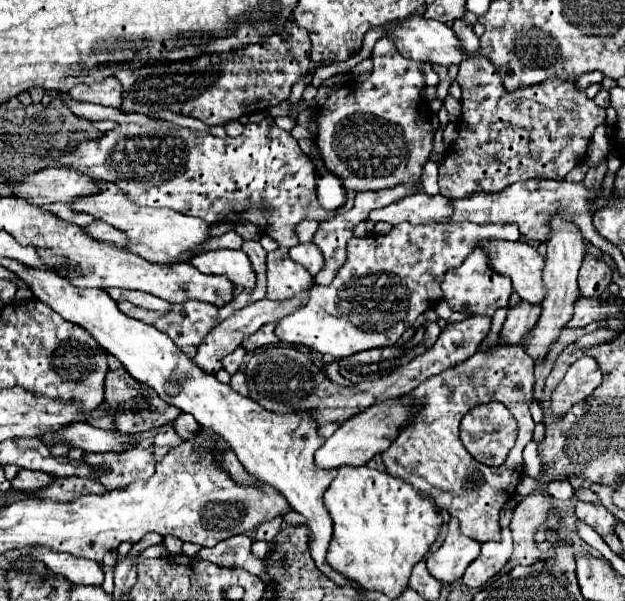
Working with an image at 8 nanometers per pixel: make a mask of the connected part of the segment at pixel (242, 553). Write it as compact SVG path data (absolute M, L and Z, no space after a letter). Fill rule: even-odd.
M245 534L231 536L213 548L201 548L197 558L227 568L243 568L255 576L263 576L263 570L267 570L267 564L263 564L261 558L251 554L251 538Z

